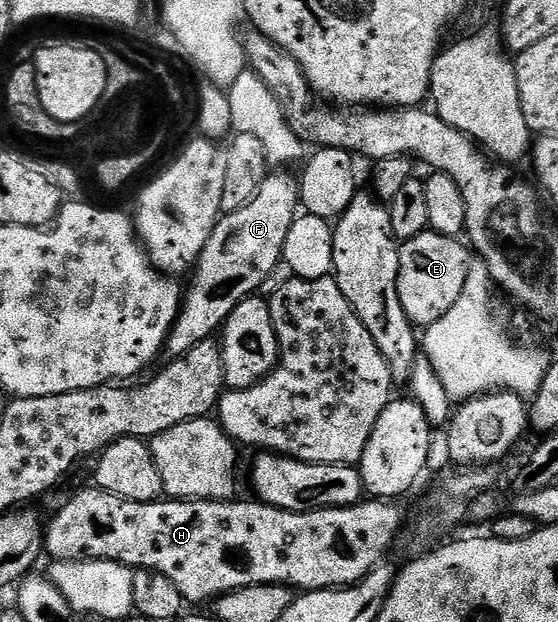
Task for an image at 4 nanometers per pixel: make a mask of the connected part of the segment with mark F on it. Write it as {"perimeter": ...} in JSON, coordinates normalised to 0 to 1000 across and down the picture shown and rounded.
{"perimeter":[[[486,275],[444,331],[407,341],[392,352],[339,445],[341,458],[332,458],[326,494],[297,547],[299,574],[324,576],[358,550],[378,545],[403,521],[409,505],[434,482],[457,474],[462,461],[489,441],[491,429],[507,423],[509,389],[538,334],[536,291],[513,277],[518,275]]]}

